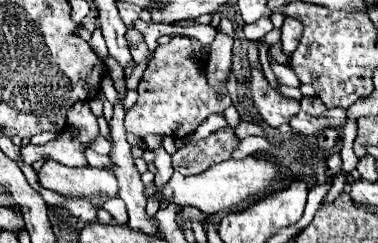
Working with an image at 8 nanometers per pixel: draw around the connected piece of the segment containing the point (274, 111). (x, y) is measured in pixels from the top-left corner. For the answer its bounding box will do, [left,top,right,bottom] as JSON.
[251,66,299,128]

